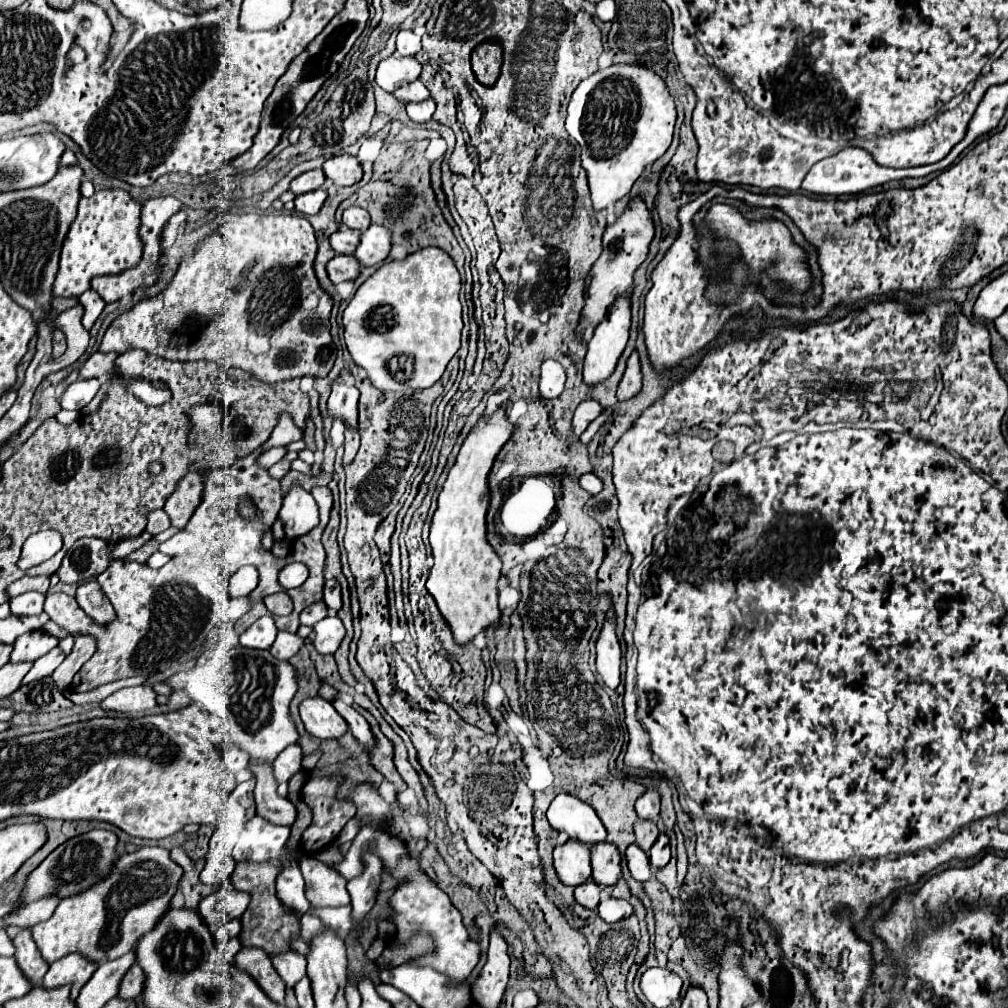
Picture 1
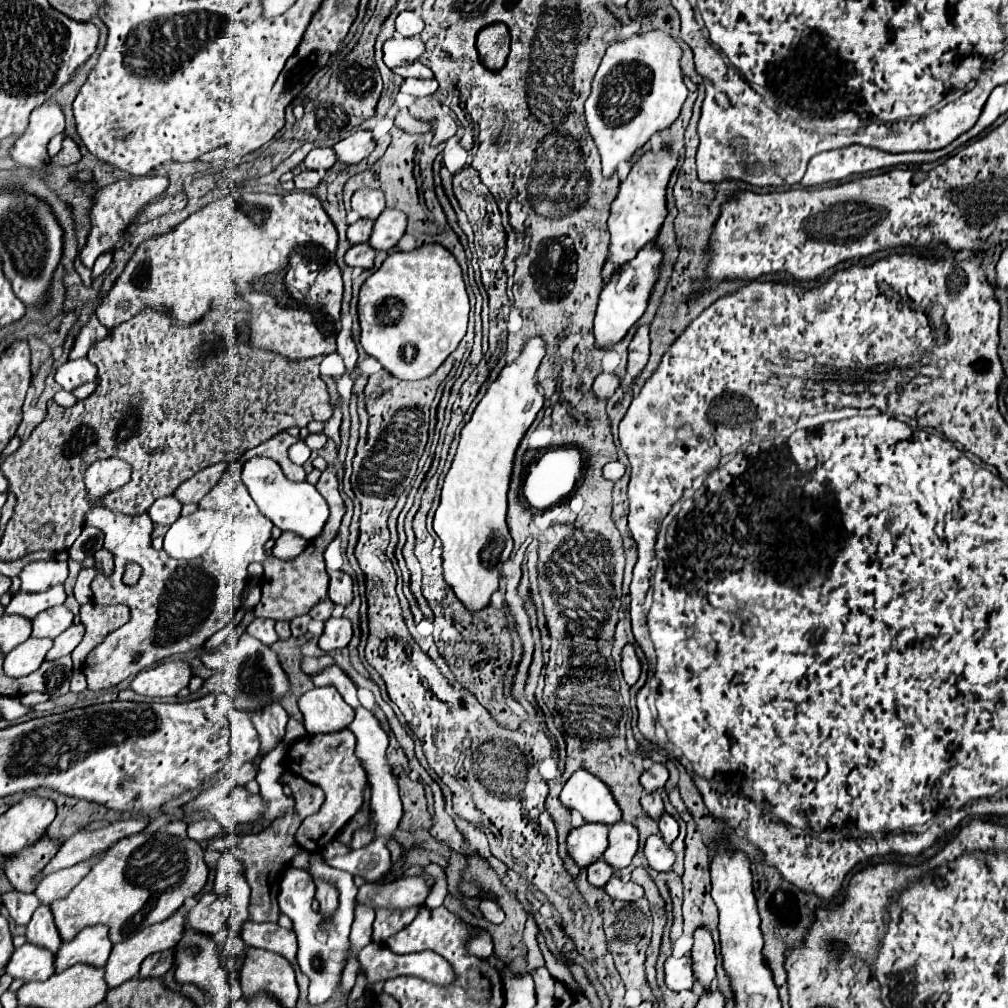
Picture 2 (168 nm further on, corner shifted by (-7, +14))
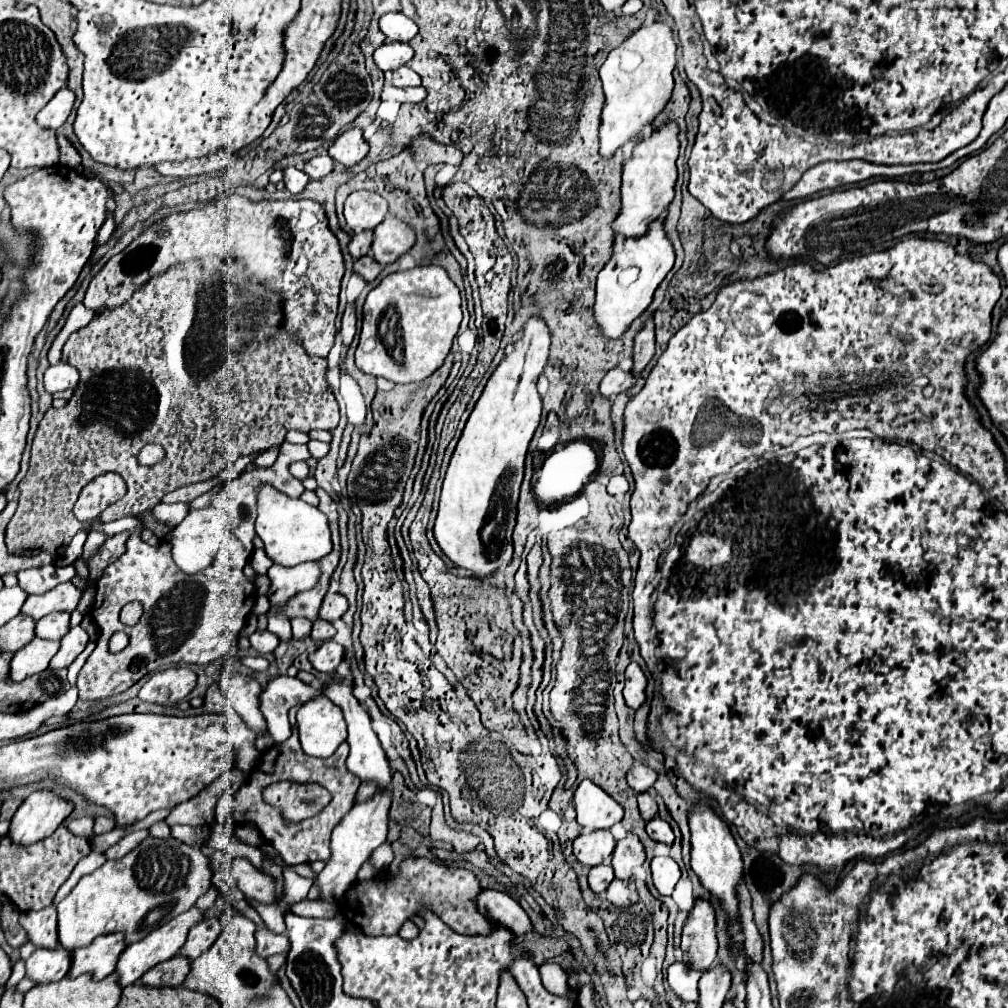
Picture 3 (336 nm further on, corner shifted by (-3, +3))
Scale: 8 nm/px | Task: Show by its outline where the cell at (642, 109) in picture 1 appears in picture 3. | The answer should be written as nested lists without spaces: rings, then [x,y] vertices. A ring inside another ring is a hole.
[[[662,21],[642,25],[608,55],[608,59],[600,67],[600,79],[604,83],[606,95],[600,125],[600,153],[604,157],[614,155],[618,147],[638,135],[642,131],[642,125],[652,123],[652,119],[664,109],[674,87],[674,67],[676,43],[672,39],[672,29]]]

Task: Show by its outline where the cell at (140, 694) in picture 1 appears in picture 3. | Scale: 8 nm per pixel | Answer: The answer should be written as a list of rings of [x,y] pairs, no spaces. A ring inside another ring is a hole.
[[[170,667],[158,671],[140,689],[138,697],[148,703],[170,705],[184,699],[196,687],[196,673],[188,667]]]

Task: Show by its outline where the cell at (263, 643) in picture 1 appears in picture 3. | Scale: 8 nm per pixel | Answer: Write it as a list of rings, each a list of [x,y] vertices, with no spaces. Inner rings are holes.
[[[254,631],[250,635],[250,645],[262,655],[264,653],[272,653],[278,647],[278,643],[280,643],[280,639],[270,631]]]

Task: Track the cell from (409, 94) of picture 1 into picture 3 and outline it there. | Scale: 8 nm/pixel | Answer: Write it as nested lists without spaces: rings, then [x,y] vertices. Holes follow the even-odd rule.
[[[408,65],[398,67],[394,71],[386,71],[386,83],[394,85],[394,87],[418,87],[420,85],[420,75],[414,73]]]

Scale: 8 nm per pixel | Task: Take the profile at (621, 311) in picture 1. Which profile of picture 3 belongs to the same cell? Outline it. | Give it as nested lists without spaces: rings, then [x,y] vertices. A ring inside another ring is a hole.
[[[662,217],[652,221],[642,237],[624,239],[620,249],[612,253],[610,261],[598,273],[594,315],[600,325],[600,331],[612,339],[620,337],[630,327],[630,323],[646,311],[656,287],[668,275],[672,265],[674,265],[674,247],[664,231]]]

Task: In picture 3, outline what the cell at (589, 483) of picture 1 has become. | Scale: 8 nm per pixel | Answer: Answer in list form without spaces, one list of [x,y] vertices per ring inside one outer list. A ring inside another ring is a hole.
[[[616,475],[616,477],[610,479],[610,483],[608,483],[608,493],[610,495],[622,497],[626,491],[628,491],[628,481],[626,481],[624,475]]]

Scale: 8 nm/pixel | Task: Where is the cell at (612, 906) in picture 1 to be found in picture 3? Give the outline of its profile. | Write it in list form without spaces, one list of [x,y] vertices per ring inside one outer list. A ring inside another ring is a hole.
[[[614,879],[610,883],[610,887],[606,889],[606,899],[618,907],[628,907],[628,905],[634,905],[638,901],[638,897],[628,889],[628,883],[626,881],[618,881]]]

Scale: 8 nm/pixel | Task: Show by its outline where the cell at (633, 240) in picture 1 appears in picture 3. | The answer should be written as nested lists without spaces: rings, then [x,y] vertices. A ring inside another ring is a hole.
[[[674,121],[664,123],[648,139],[642,139],[634,151],[632,159],[622,171],[622,211],[614,221],[614,233],[624,237],[638,237],[646,233],[650,219],[658,219],[662,211],[674,199],[676,185],[676,159],[678,159],[678,125]]]

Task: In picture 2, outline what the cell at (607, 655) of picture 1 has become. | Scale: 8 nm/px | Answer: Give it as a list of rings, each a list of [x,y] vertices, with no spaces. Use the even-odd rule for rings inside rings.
[[[624,644],[622,650],[620,650],[620,656],[622,656],[622,674],[624,674],[624,680],[628,682],[628,686],[632,686],[638,676],[640,676],[640,662],[638,662],[638,656],[634,652],[634,646],[632,644]]]

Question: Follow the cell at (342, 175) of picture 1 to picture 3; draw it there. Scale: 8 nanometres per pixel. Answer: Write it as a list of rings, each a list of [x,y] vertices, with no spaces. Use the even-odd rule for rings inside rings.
[[[352,127],[344,133],[340,133],[334,143],[328,149],[330,157],[346,167],[352,167],[354,163],[358,163],[360,159],[366,157],[368,153],[368,143],[362,137],[362,131],[358,127]]]

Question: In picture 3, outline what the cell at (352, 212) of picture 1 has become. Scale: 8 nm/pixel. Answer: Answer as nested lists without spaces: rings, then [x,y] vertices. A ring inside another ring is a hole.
[[[354,191],[344,203],[344,215],[354,231],[374,229],[384,221],[388,203],[384,197],[372,191]]]

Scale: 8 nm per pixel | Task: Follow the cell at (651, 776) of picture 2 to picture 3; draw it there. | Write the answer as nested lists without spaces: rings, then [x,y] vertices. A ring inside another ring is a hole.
[[[634,763],[632,769],[626,773],[626,781],[628,781],[628,785],[630,785],[636,793],[648,791],[648,789],[654,785],[656,777],[658,777],[656,771],[650,769],[650,767],[644,765],[644,763]]]

